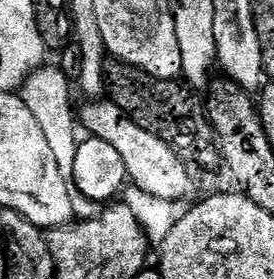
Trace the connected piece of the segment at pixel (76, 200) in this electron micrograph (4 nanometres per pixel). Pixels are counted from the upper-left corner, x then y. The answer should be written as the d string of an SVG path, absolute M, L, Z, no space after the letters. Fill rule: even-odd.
M49 65L38 67L29 74L28 80L21 86L19 93L24 106L30 109L32 116L38 121L43 131L43 136L46 137L47 144L50 145L51 152L55 155L55 162L59 167L59 172L62 173L64 182L70 185L68 192L70 193L74 217L82 221L98 218L103 212L100 203L93 202L89 197L82 196L77 191L77 187L73 185L75 152L77 151L79 136L75 134L77 116L75 110L72 110L71 80L60 70L60 67Z

